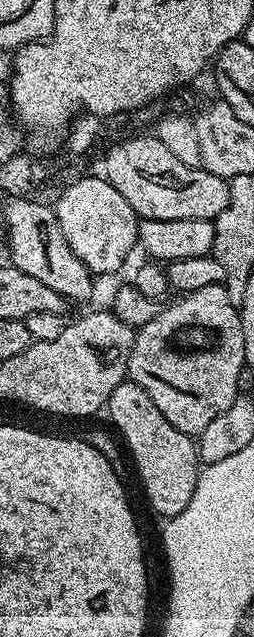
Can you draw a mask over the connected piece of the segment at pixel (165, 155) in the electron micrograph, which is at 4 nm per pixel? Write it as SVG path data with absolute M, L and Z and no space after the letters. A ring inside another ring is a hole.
M155 134L149 136L129 136L118 144L113 144L105 152L105 169L103 169L105 181L123 198L127 198L127 206L135 210L141 220L170 220L171 218L203 218L204 220L216 220L219 214L229 204L229 181L221 176L211 174L205 168L195 166L183 166L163 142Z

